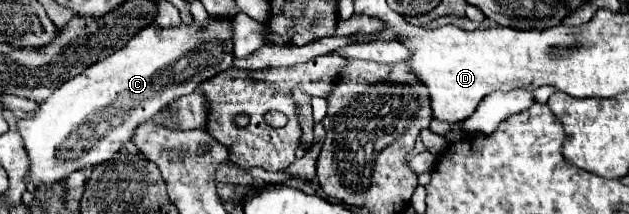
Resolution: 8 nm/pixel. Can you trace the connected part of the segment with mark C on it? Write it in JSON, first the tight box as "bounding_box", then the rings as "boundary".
{"bounding_box":[17,20,233,190],"boundary":[[[209,20],[207,26],[177,26],[177,28],[159,28],[147,26],[143,28],[125,48],[113,52],[111,56],[95,62],[83,74],[61,84],[29,118],[17,118],[17,128],[23,138],[25,152],[29,156],[29,168],[25,184],[29,190],[39,186],[55,186],[61,180],[69,178],[69,174],[77,170],[91,168],[95,164],[111,160],[113,154],[121,150],[125,142],[131,140],[135,128],[143,124],[143,120],[153,118],[161,108],[179,96],[191,94],[199,90],[199,86],[225,72],[233,66],[233,46],[231,46],[231,28],[233,24],[227,20]]]}

